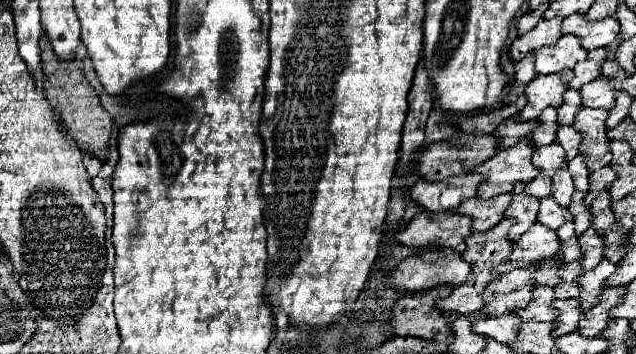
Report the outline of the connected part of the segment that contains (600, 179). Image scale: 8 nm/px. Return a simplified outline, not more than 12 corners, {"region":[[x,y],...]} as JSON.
{"region":[[610,166],[590,174],[584,203],[590,205],[612,180]]}

